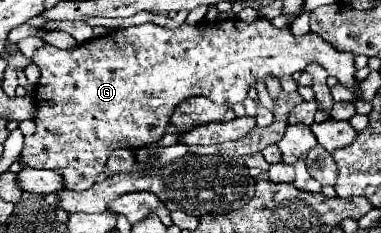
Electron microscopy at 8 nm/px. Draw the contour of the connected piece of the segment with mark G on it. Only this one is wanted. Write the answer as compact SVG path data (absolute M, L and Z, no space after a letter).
M258 17L256 21L252 23L246 23L242 19L220 19L220 21L212 21L212 23L198 23L198 25L180 25L176 29L168 29L168 27L160 27L160 25L154 25L154 23L144 23L144 25L136 25L136 27L128 27L128 29L114 29L114 31L108 31L108 35L104 37L94 37L82 45L78 45L76 49L72 51L62 51L58 47L52 47L52 45L46 45L44 49L40 49L34 57L32 57L32 63L36 63L40 67L40 81L36 85L36 97L34 97L34 103L38 107L38 113L36 113L36 133L30 135L30 137L24 137L24 149L22 149L22 161L28 165L28 167L34 167L34 169L52 169L56 173L60 173L66 181L66 189L72 189L72 191L86 191L90 189L98 175L104 171L104 165L108 161L108 155L110 155L110 149L138 149L142 145L148 145L148 143L154 143L158 141L164 131L166 131L166 125L170 123L170 115L174 111L174 107L188 99L188 97L194 97L194 95L204 95L204 97L210 97L214 103L222 105L222 107L232 107L236 103L244 103L244 99L248 97L248 89L250 87L256 87L256 83L266 83L266 79L270 77L276 77L276 79L282 79L282 77L292 77L294 73L298 71L304 71L306 65L310 63L318 63L326 69L328 75L334 75L338 79L340 85L344 85L346 89L350 89L354 93L356 99L360 99L360 81L354 77L356 73L356 67L354 67L354 55L352 53L346 53L346 51L338 51L334 49L334 45L326 39L322 39L318 33L314 31L308 31L306 35L302 37L296 37L288 27L284 29L278 29L272 25L270 19L266 17Z

